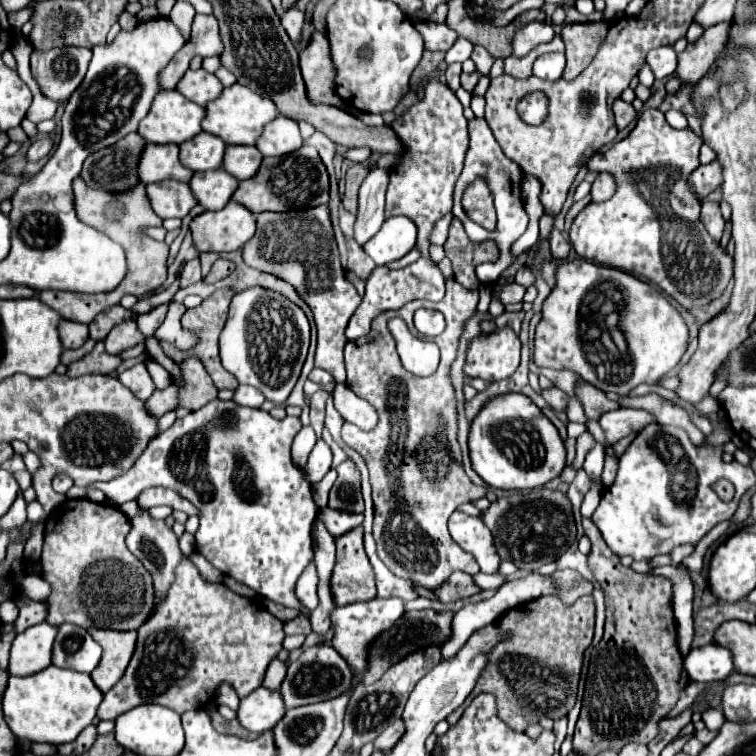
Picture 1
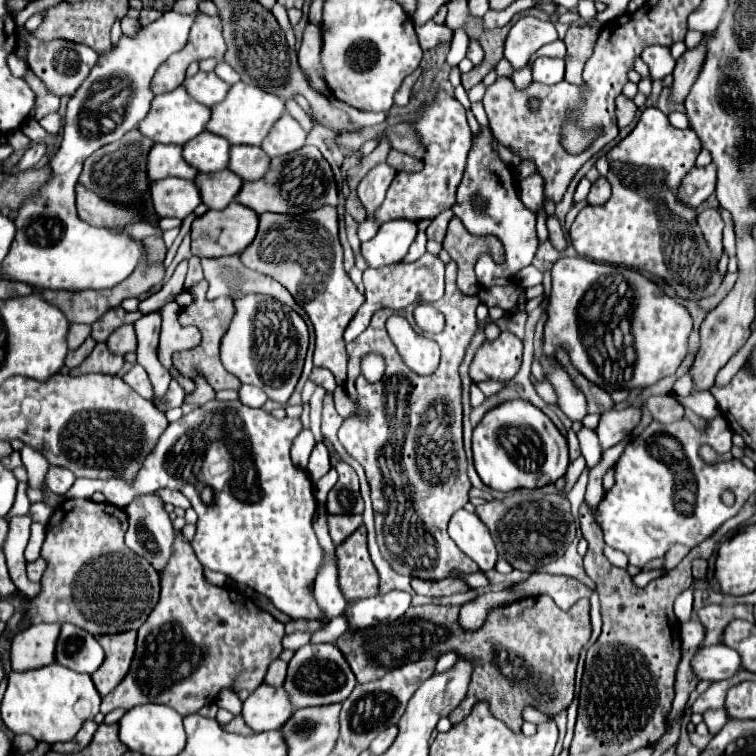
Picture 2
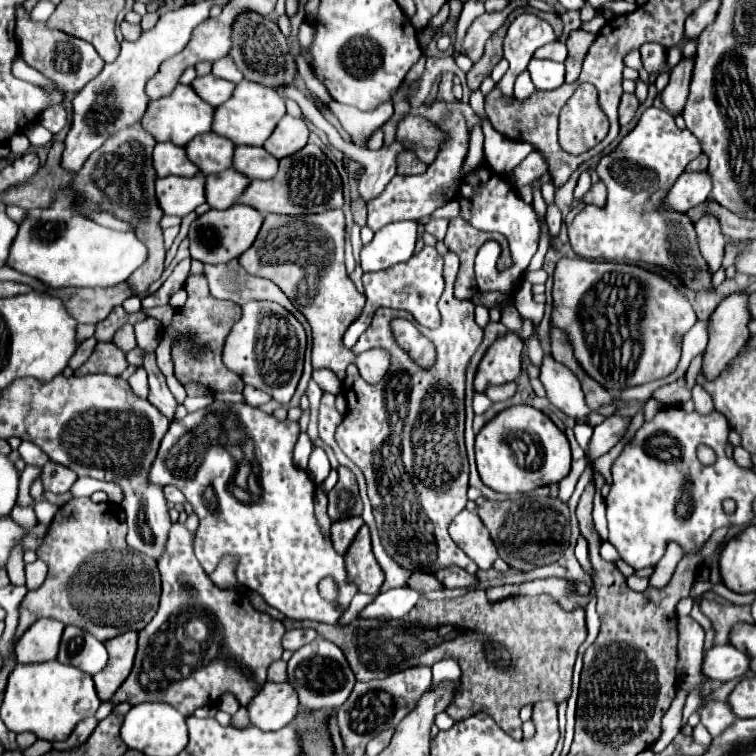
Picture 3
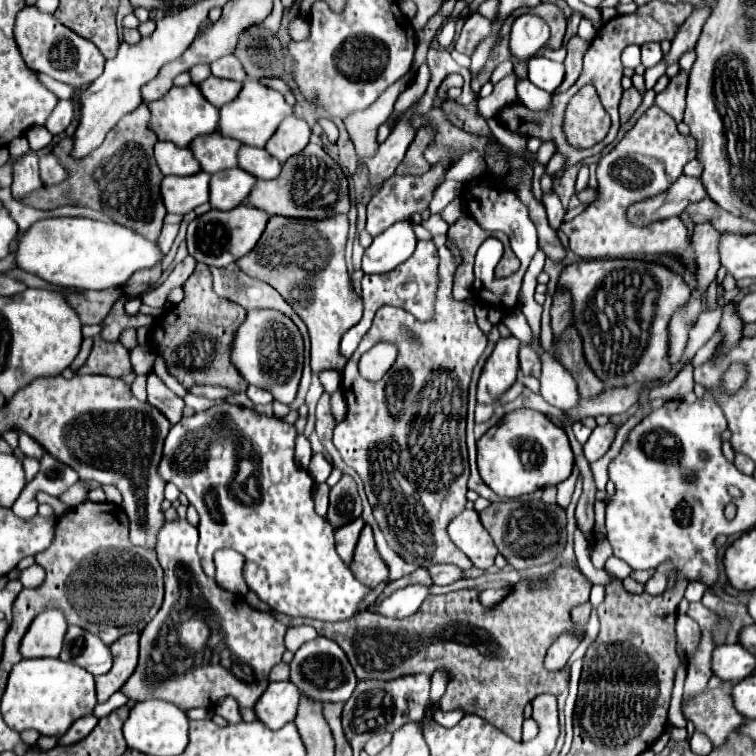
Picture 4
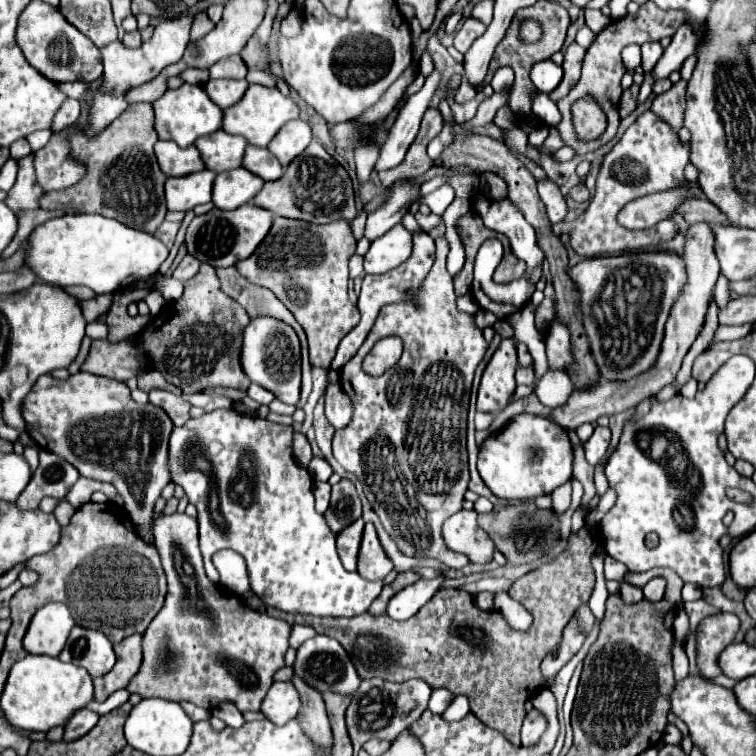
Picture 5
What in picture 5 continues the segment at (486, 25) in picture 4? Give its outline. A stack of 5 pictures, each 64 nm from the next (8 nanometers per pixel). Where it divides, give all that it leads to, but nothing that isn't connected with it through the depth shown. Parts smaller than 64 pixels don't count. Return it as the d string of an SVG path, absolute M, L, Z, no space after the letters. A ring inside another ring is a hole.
M466 18L464 24L456 30L456 36L454 36L454 46L458 48L458 52L466 52L470 48L470 44L484 32L484 24L474 20L474 18Z

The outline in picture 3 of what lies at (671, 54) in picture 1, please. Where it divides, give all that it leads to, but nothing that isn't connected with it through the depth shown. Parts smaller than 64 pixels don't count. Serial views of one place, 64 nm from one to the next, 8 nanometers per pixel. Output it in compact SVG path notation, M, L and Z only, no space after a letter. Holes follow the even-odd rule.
M654 42L642 44L640 54L642 54L642 64L648 72L660 72L666 64L666 54L660 44L654 44Z

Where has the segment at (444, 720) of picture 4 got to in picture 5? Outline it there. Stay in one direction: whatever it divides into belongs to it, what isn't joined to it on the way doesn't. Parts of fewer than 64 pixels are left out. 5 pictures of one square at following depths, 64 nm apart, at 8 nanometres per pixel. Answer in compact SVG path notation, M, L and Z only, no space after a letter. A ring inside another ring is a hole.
M456 696L454 702L448 706L448 710L442 714L446 720L460 720L464 714L470 712L470 702L466 696Z

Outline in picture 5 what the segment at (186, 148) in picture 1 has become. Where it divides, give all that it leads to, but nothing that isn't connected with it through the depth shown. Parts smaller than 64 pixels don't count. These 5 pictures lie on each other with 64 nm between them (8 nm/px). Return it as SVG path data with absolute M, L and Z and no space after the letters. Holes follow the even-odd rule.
M216 130L212 136L202 136L196 140L194 146L204 156L208 170L226 172L242 166L248 140L244 140L244 136L232 136L224 130Z

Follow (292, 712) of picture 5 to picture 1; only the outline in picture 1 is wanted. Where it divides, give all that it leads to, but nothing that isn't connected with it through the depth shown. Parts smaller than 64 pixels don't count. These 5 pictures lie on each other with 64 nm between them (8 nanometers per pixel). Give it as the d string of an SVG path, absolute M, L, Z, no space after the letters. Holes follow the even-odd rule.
M260 686L250 696L240 700L240 708L236 714L246 730L260 734L272 730L284 718L286 706L278 690L268 690Z

